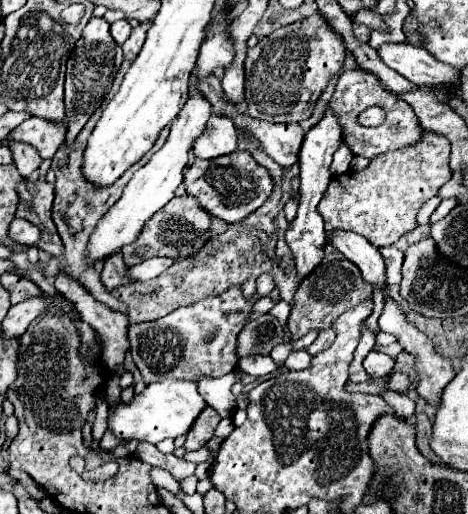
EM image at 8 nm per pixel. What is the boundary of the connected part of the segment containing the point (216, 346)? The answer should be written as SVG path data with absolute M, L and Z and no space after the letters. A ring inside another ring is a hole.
M230 287L224 295L180 307L158 321L132 323L128 327L130 353L144 383L148 385L170 377L196 381L200 375L222 377L230 373L238 365L236 337L242 331L244 321L248 321L246 317L256 299L258 295L244 299L240 287Z

